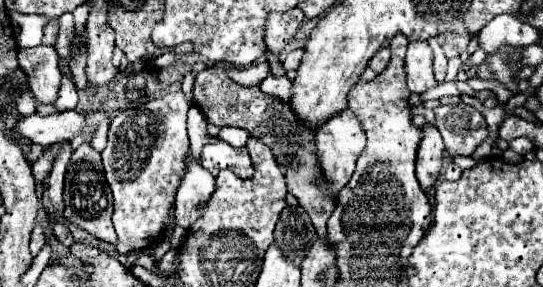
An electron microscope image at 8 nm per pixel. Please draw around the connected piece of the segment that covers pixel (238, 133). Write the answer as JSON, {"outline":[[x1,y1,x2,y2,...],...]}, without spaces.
{"outline":[[221,128,219,130,219,140,231,144,233,148,245,148,249,140,249,132,243,128]]}

